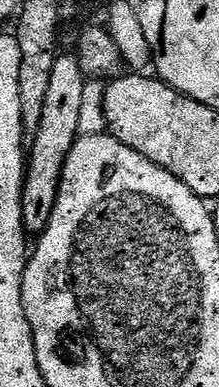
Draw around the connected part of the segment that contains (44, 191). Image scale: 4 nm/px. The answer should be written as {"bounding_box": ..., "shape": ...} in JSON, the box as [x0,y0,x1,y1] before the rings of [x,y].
{"bounding_box":[21,55,86,234],"shape":[[[58,55],[55,66],[51,70],[47,102],[43,102],[43,118],[39,122],[39,130],[32,137],[31,151],[27,156],[25,195],[21,197],[26,233],[40,234],[51,222],[67,154],[71,154],[73,143],[77,141],[79,135],[79,114],[82,113],[86,83],[85,71],[82,70],[76,55]]]}

